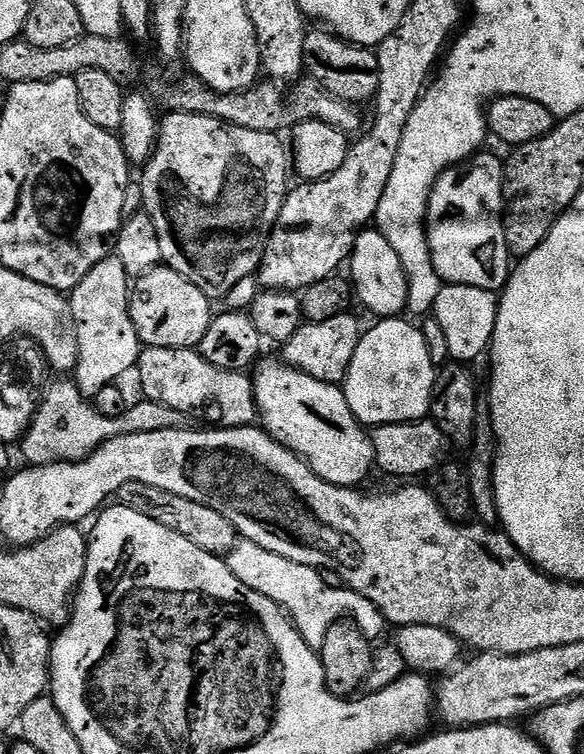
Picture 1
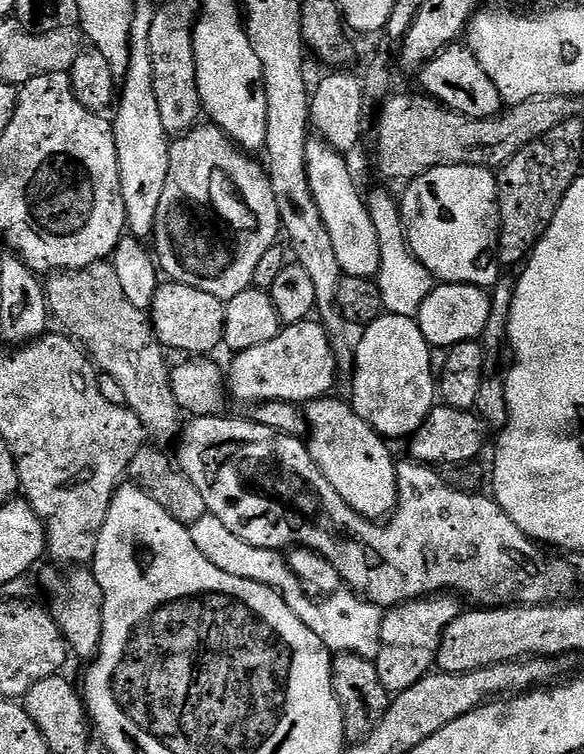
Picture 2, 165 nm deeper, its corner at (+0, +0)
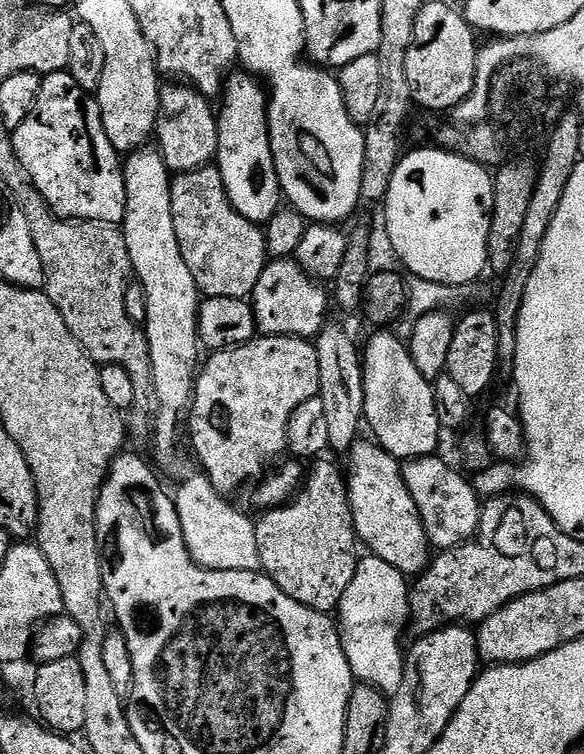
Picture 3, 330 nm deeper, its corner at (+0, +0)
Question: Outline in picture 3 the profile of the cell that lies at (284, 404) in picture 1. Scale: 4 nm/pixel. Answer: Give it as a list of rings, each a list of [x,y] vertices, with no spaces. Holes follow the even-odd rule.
[[[361,439],[352,447],[352,465],[346,468],[349,502],[359,543],[371,555],[382,558],[382,562],[390,562],[390,566],[405,576],[419,577],[430,564],[430,545],[420,511],[408,489],[401,461],[367,439]]]

